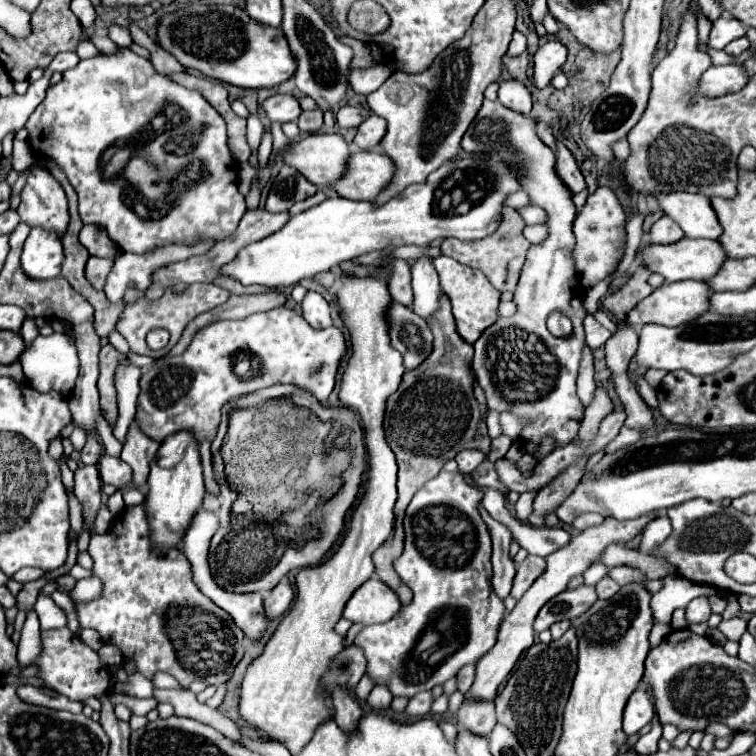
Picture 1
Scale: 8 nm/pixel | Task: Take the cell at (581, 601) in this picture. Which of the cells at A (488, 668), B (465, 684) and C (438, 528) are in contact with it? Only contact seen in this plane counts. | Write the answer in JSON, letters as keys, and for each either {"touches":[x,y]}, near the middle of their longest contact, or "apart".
{"A":{"touches":[540,609]},"B":"apart","C":"apart"}

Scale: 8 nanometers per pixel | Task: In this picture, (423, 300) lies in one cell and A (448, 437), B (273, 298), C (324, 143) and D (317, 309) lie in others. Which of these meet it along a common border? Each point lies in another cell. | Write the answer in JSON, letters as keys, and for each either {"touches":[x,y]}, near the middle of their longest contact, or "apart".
{"A":{"touches":[437,308]},"B":"apart","C":"apart","D":"apart"}

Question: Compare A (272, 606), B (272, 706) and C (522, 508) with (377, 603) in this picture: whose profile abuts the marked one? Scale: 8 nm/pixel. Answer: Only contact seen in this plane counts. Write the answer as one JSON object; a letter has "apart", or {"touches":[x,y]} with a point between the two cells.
{"A":"apart","B":{"touches":[354,592]},"C":"apart"}

